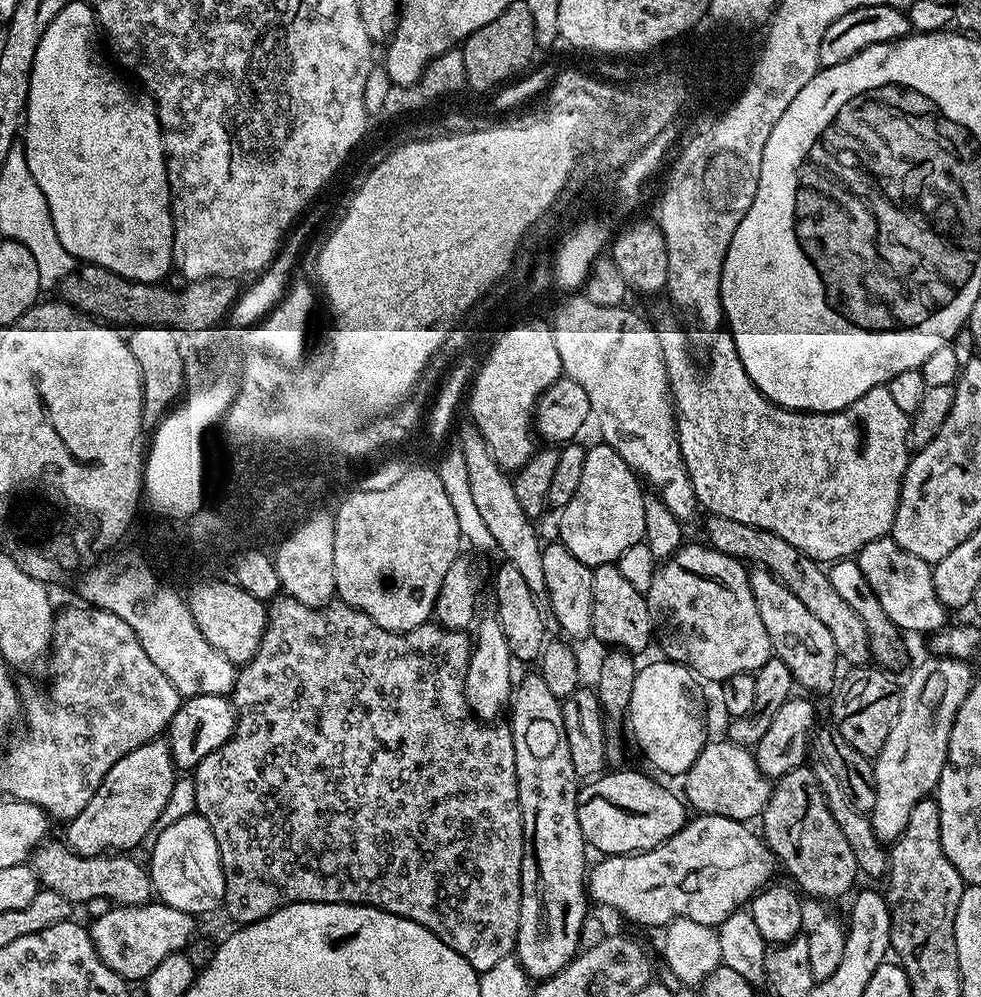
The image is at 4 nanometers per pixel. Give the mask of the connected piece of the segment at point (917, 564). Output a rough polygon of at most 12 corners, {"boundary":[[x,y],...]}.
{"boundary":[[891,535],[854,559],[901,633],[949,623],[932,564]]}

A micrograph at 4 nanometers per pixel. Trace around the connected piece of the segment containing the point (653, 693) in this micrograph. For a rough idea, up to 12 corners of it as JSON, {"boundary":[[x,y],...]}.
{"boundary":[[684,664],[636,672],[626,718],[645,758],[682,776],[708,741]]}

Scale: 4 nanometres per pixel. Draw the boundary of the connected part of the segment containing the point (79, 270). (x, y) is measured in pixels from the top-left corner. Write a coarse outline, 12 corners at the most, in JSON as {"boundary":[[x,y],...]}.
{"boundary":[[81,263],[63,303],[109,326],[203,333],[229,315],[224,278],[179,292]]}

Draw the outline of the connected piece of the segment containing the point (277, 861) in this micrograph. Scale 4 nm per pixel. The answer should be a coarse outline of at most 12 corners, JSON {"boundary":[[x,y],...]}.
{"boundary":[[267,605],[194,769],[223,911],[477,974],[526,866],[473,641]]}

